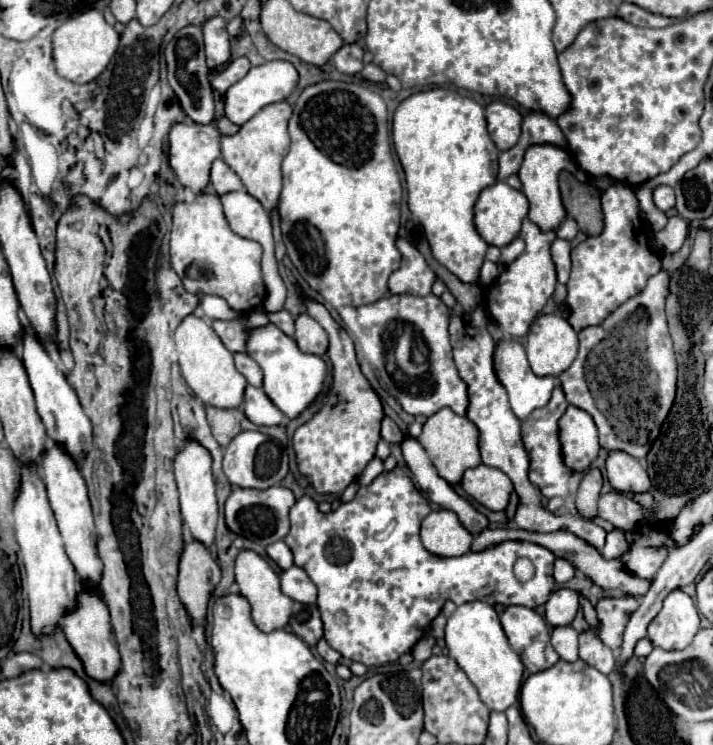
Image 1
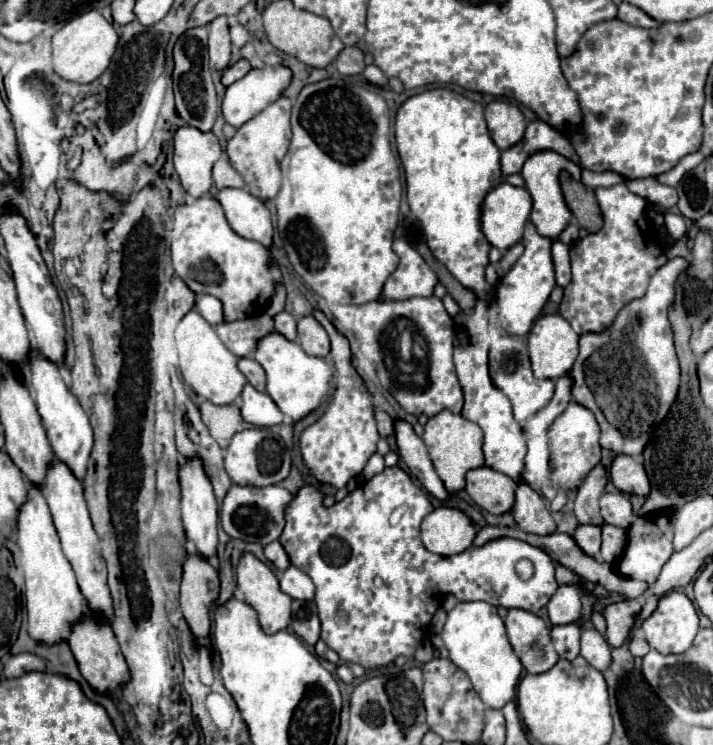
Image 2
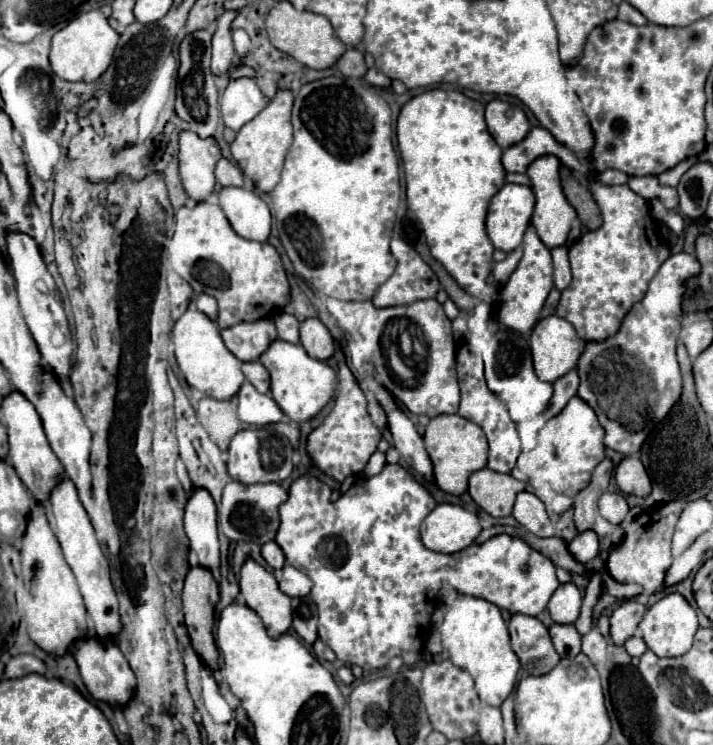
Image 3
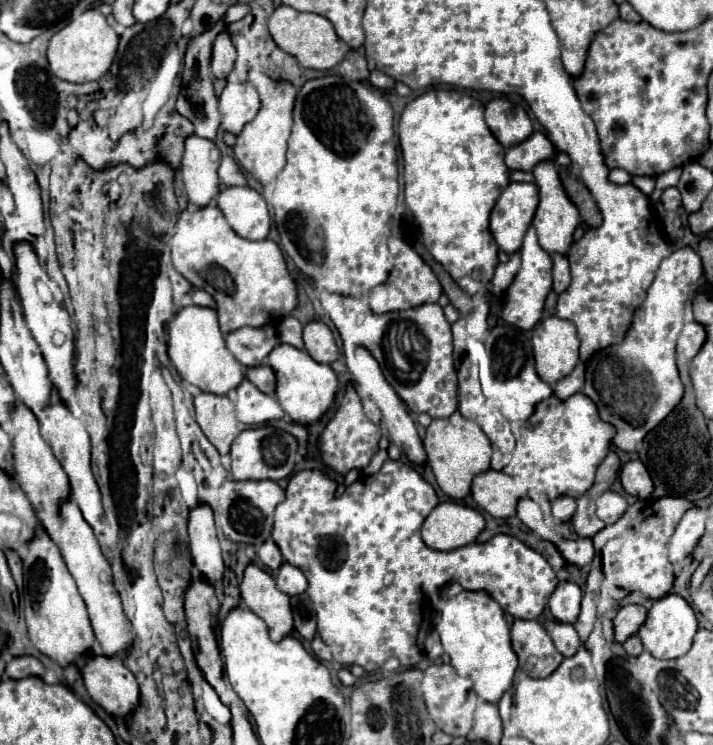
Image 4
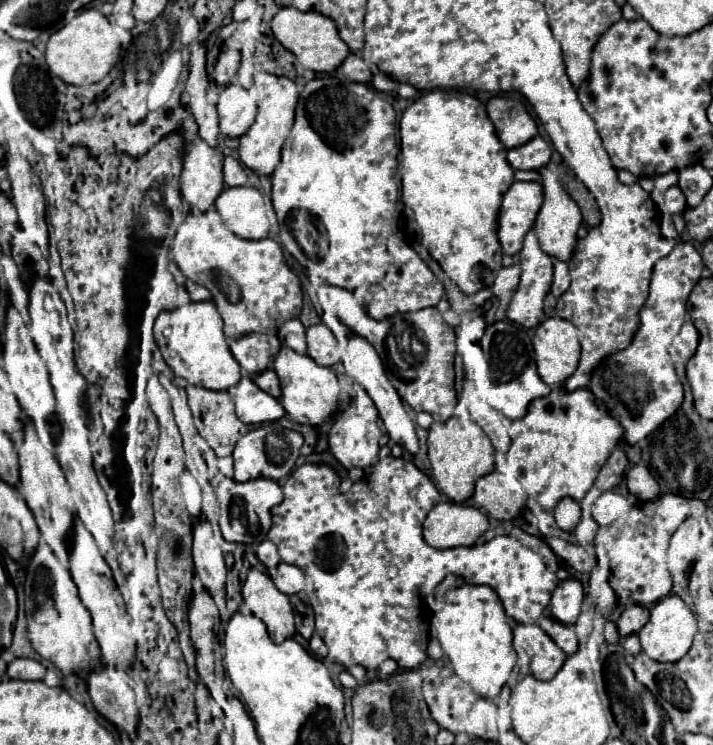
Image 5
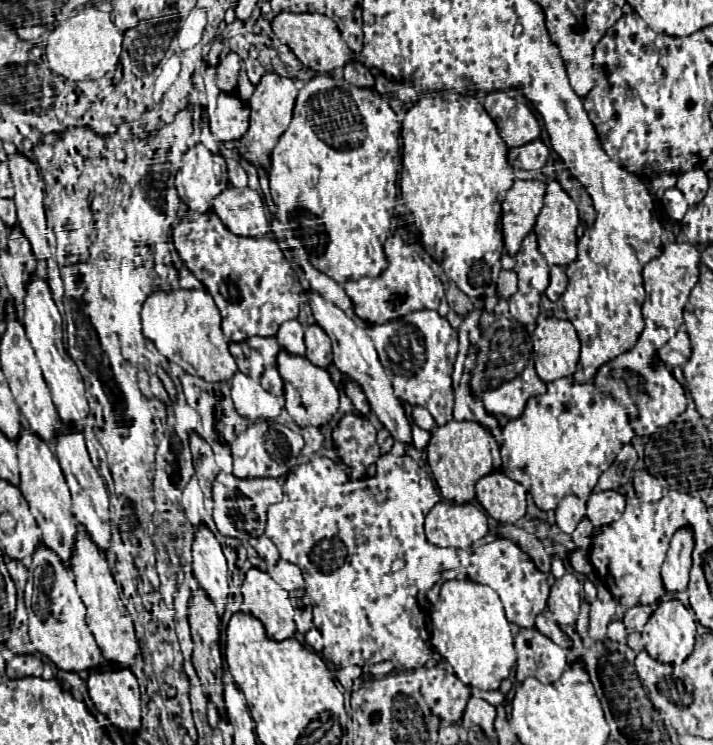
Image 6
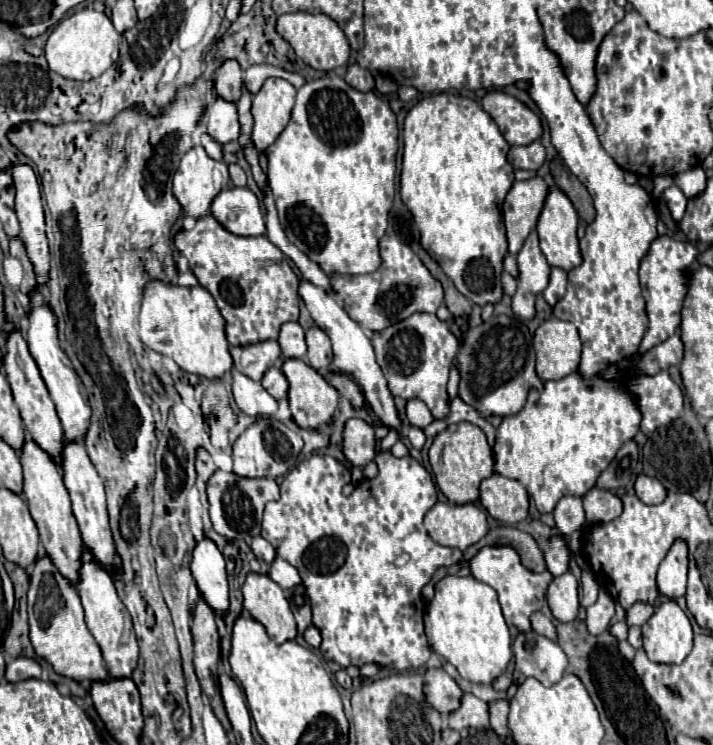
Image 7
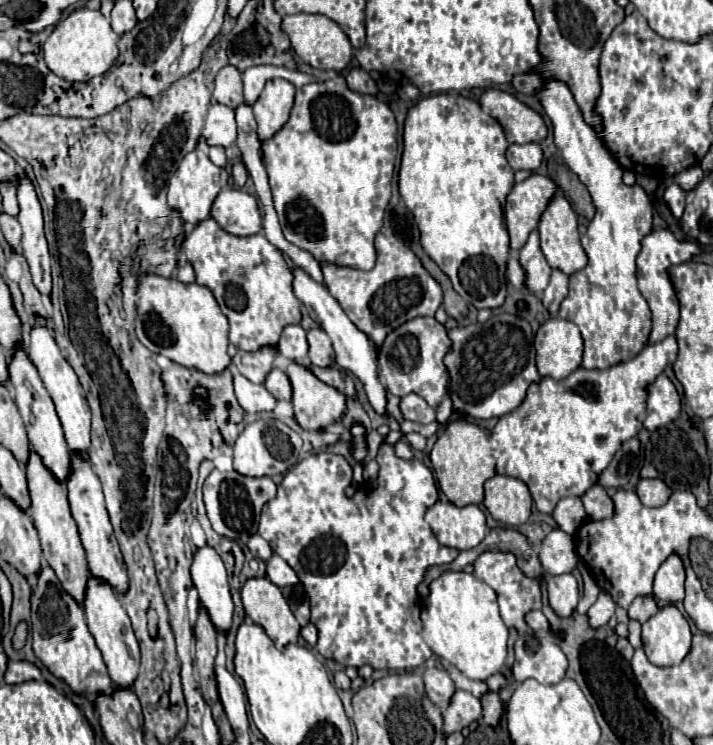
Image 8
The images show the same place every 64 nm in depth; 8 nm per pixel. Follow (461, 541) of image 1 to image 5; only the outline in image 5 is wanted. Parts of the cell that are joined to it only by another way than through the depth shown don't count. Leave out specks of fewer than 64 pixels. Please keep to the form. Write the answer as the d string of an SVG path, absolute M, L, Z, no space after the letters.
M440 502L426 516L422 536L432 548L456 548L474 544L486 528L488 522L480 510L456 502Z

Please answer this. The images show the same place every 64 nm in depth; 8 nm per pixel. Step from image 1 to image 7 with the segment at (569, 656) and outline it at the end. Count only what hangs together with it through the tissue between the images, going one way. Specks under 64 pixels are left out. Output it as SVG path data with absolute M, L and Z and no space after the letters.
M542 612L532 614L530 622L532 622L532 630L534 630L534 632L538 632L538 634L550 638L550 640L558 640L558 636L556 636L556 628L554 628L552 620L546 618Z

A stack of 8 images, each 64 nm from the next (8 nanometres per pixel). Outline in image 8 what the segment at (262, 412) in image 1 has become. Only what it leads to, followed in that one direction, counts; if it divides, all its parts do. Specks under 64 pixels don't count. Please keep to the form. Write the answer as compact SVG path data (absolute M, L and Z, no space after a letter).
M234 372L234 394L238 404L250 414L272 412L276 406L276 398L262 384L252 384L240 372Z

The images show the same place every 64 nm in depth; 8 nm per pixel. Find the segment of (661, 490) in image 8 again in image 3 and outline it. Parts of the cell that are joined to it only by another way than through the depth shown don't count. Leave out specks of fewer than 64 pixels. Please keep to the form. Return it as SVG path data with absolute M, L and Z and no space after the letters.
M622 458L618 468L614 468L614 478L618 488L624 494L634 494L634 496L648 496L650 494L650 478L638 458Z

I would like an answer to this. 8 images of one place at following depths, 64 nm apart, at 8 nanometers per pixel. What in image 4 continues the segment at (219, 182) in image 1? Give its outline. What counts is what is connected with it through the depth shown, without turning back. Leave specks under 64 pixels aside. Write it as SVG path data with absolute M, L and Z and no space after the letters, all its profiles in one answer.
M222 156L220 168L218 168L218 178L226 186L244 186L246 184L244 172L240 170L240 166L230 156Z

